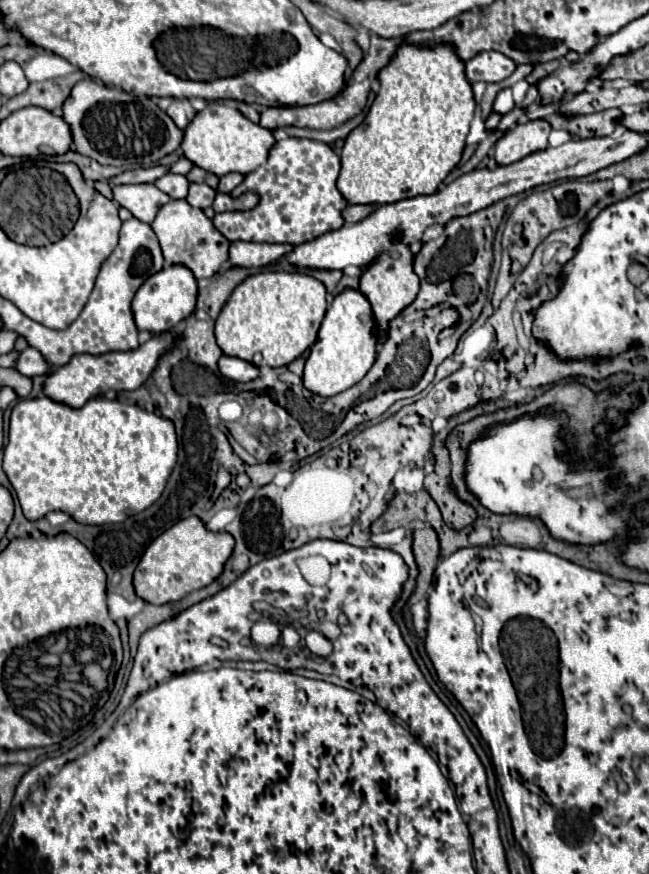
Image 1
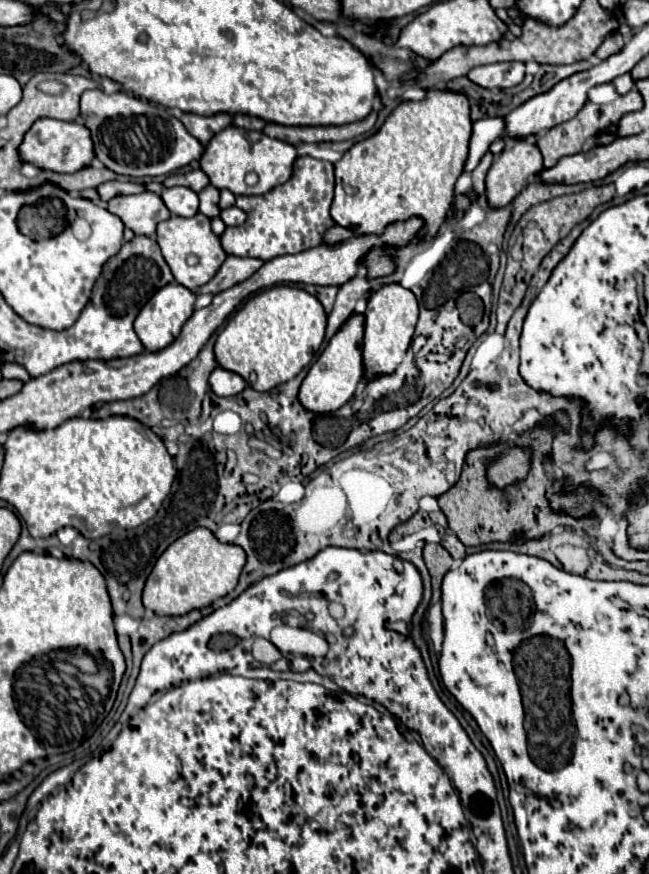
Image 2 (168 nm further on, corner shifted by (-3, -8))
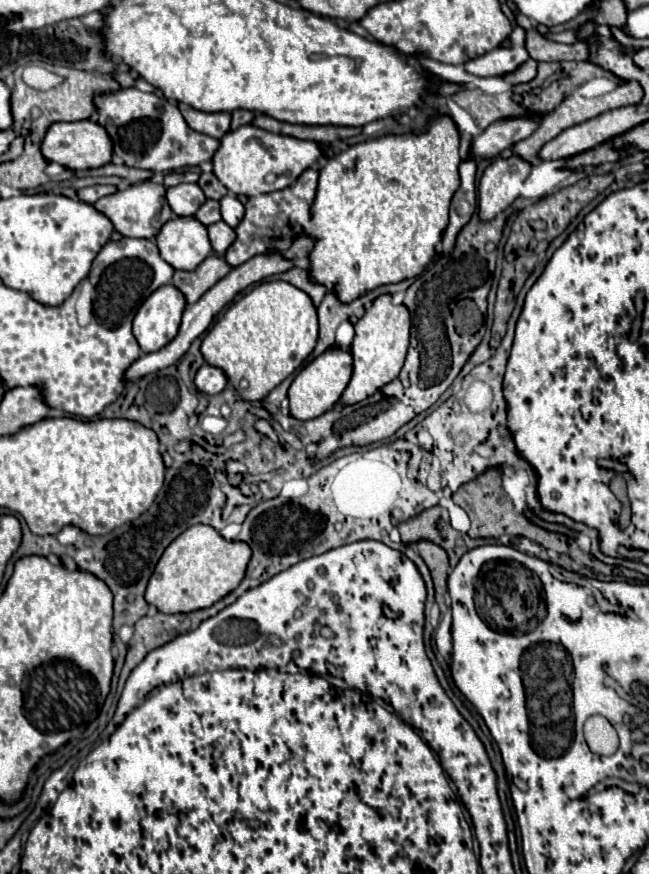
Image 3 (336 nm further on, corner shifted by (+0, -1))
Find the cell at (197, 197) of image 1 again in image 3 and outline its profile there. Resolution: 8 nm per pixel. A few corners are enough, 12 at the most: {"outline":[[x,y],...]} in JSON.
{"outline":[[212,172],[200,174],[206,198],[220,200],[228,194]]}

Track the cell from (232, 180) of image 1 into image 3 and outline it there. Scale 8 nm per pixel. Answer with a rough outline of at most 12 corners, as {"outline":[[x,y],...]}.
{"outline":[[206,200],[194,214],[204,226],[220,220],[220,202]]}

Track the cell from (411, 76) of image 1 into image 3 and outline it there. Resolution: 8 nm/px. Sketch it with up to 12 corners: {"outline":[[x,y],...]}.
{"outline":[[460,134],[354,144],[318,170],[310,278],[350,300],[418,276]]}

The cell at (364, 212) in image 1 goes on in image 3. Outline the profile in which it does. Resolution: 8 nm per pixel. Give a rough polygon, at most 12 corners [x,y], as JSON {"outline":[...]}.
{"outline":[[298,236],[284,256],[296,266],[308,266],[314,244],[310,236]]}

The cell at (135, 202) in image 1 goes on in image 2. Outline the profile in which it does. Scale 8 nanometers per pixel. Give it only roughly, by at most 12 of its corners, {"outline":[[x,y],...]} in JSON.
{"outline":[[157,193],[119,195],[107,203],[135,235],[155,237],[169,209]]}

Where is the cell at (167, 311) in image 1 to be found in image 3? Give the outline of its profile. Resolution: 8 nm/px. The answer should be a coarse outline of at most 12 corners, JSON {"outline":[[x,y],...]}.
{"outline":[[160,286],[134,316],[142,352],[178,334],[186,298]]}

